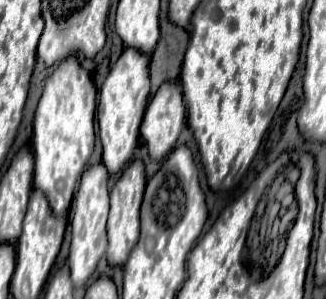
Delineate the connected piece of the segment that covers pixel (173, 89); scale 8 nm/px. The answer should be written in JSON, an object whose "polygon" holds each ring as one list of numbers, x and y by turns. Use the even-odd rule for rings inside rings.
{"polygon":[[166,82,156,90,152,102,148,104,140,128,152,160,156,162,166,160,166,156,174,150,184,124,186,124,186,106,180,84]]}

